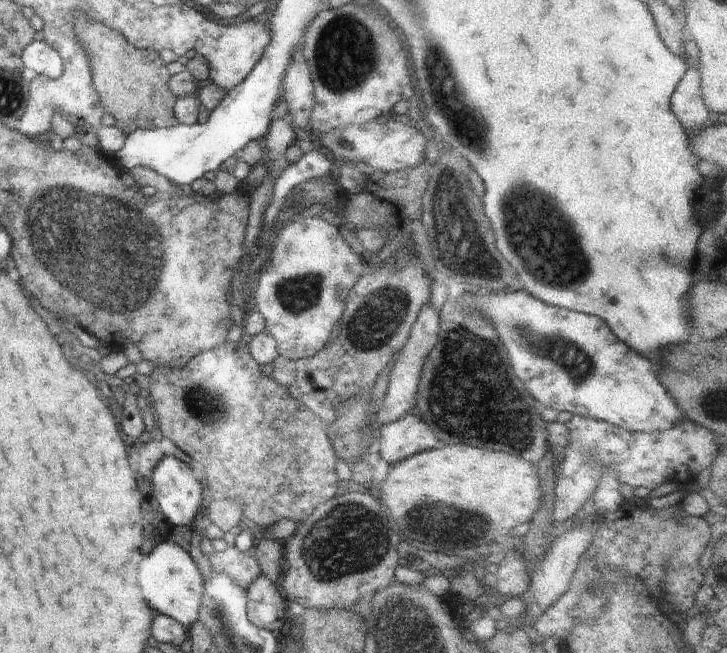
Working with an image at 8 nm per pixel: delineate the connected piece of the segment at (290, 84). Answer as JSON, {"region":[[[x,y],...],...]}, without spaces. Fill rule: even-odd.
{"region":[[[302,48],[292,54],[290,66],[286,68],[282,94],[288,107],[288,113],[294,116],[293,120],[298,126],[304,126],[310,120],[312,106],[314,106],[314,92],[310,80],[308,62],[302,56]]]}

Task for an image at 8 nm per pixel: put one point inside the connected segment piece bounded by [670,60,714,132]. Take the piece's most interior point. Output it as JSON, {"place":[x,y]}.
{"place":[686,103]}

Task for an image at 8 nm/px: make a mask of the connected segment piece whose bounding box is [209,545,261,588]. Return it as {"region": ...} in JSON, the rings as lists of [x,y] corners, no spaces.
{"region":[[[235,545],[228,546],[225,551],[215,552],[209,556],[213,572],[228,574],[238,580],[240,586],[246,588],[261,574],[261,568],[251,552],[242,552]]]}

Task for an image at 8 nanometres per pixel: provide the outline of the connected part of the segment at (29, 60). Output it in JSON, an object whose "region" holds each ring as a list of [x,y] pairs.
{"region":[[[34,41],[22,51],[21,60],[29,74],[57,79],[62,76],[63,64],[58,52],[47,42]]]}

